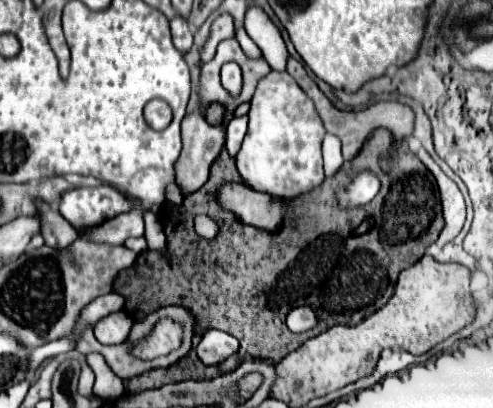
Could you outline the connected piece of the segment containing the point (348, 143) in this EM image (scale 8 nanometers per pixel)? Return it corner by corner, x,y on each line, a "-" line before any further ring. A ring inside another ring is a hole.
288,59
288,69
286,69
286,71
296,79
296,83
300,85
300,89
314,101
316,111
318,111
318,115
322,117
326,131
332,133
332,135
336,135
336,137
340,137
340,141
342,141
342,153
344,153
344,159
346,159
346,161
352,161
352,159
358,155
358,151
362,149
362,145
364,145
364,141
368,139
368,135
370,135
374,129
378,129
378,127
388,129
388,131
392,133
394,141
406,139
406,137
410,137
412,131
414,131
414,111
412,111
410,107
402,105
402,103
396,103
396,101
380,101
380,103
374,103
372,107
368,107
368,109
364,109
364,111
340,111
340,109
336,109
336,107
326,99
326,95
318,89
318,85
314,83
314,79
310,79
310,75
308,75
306,69
302,67
302,63
298,63
296,59

